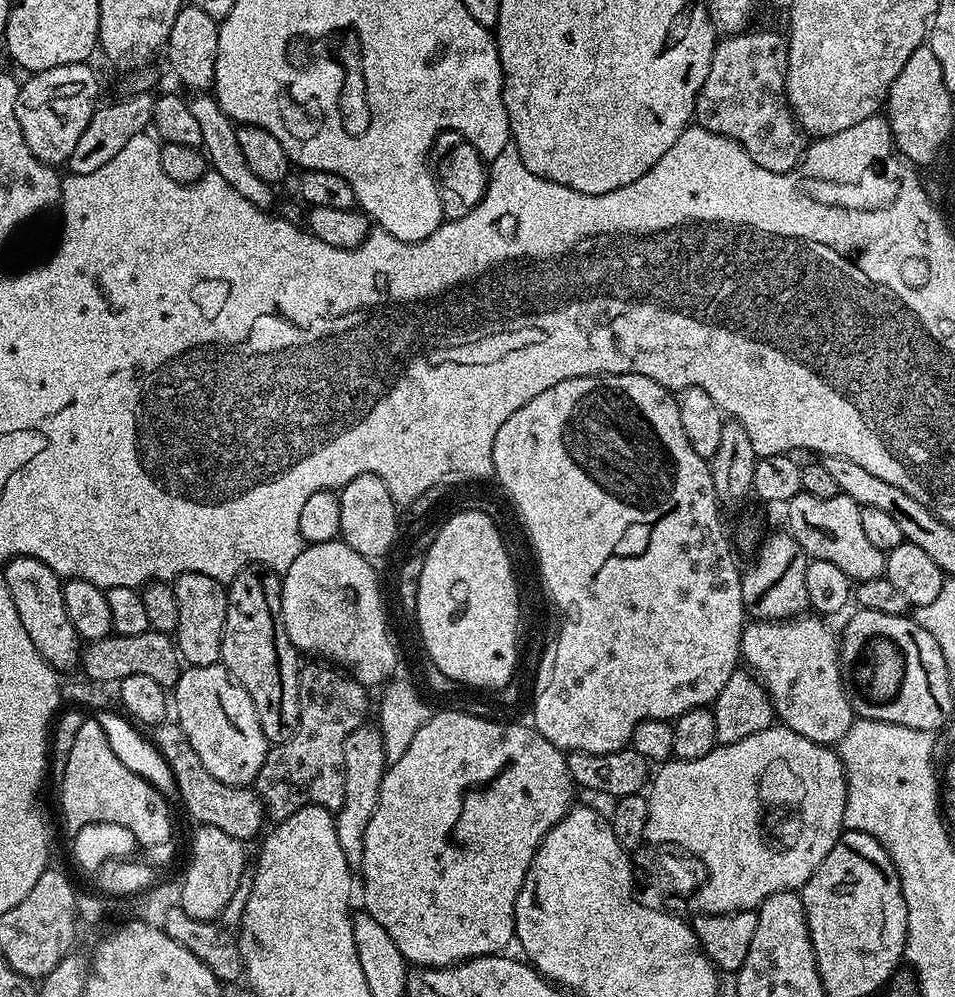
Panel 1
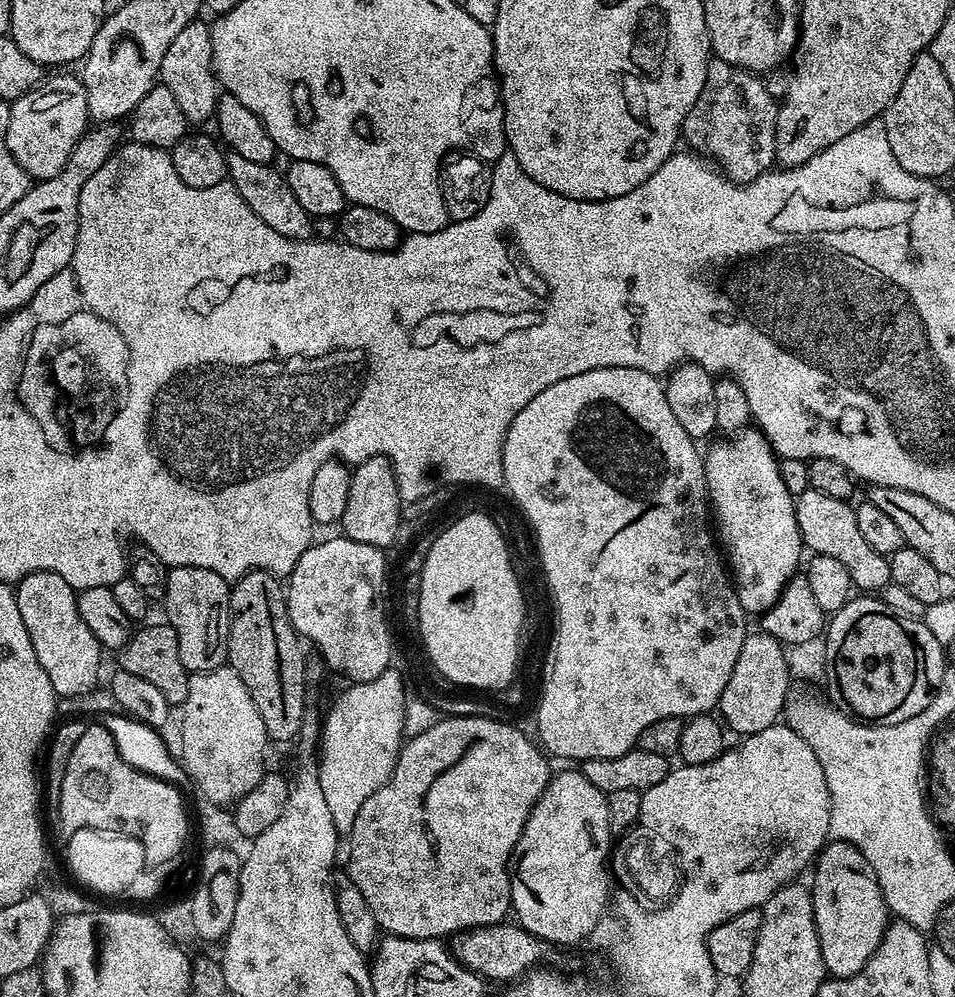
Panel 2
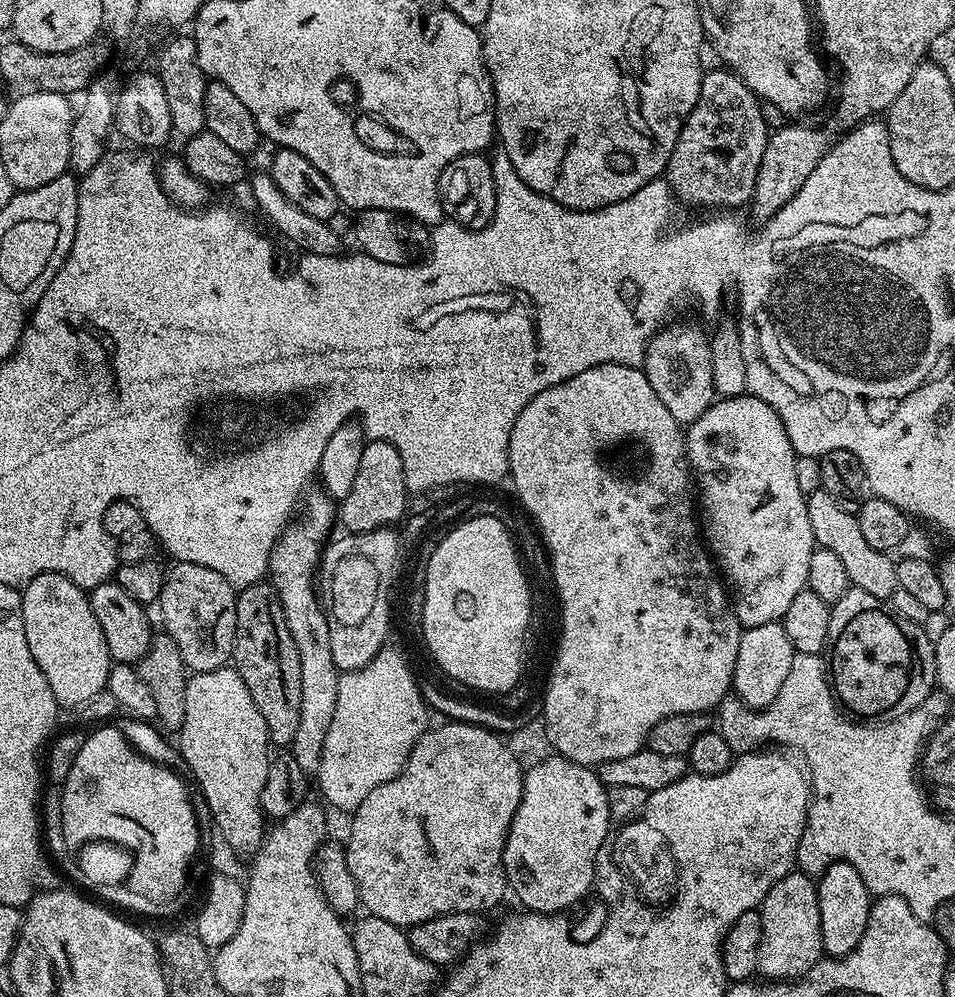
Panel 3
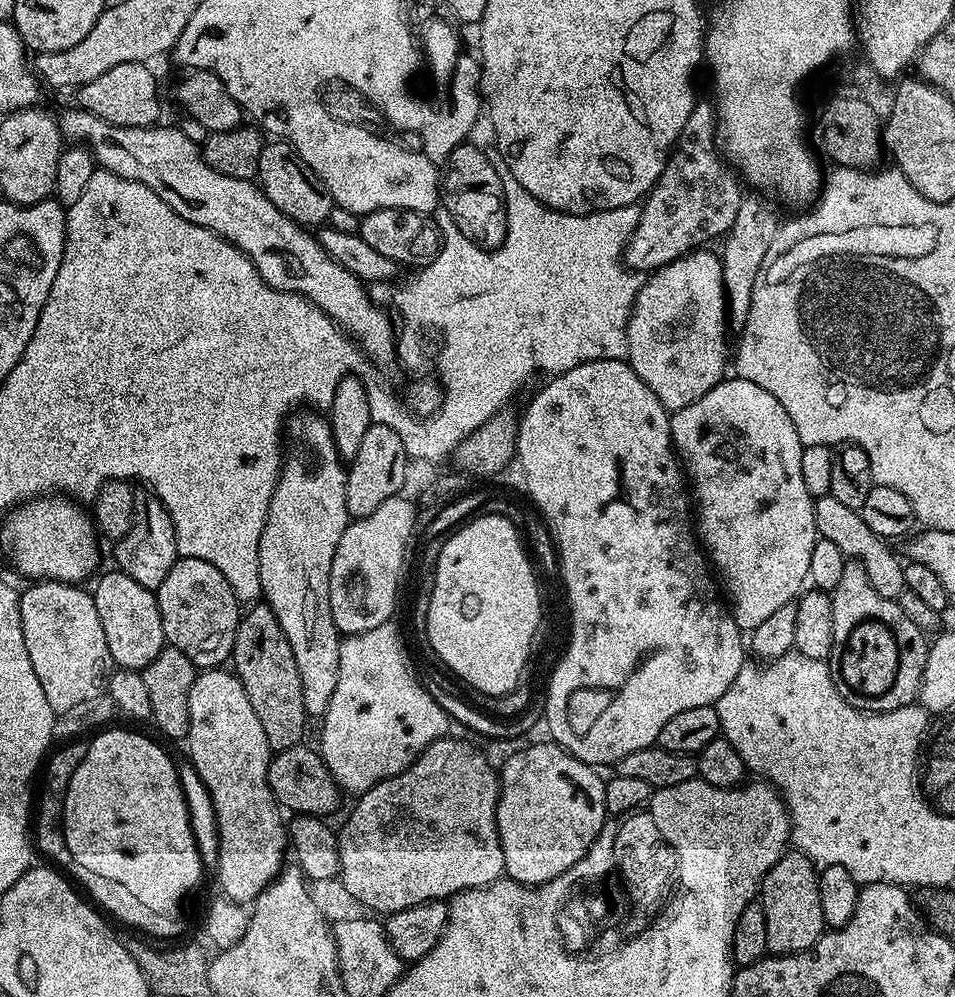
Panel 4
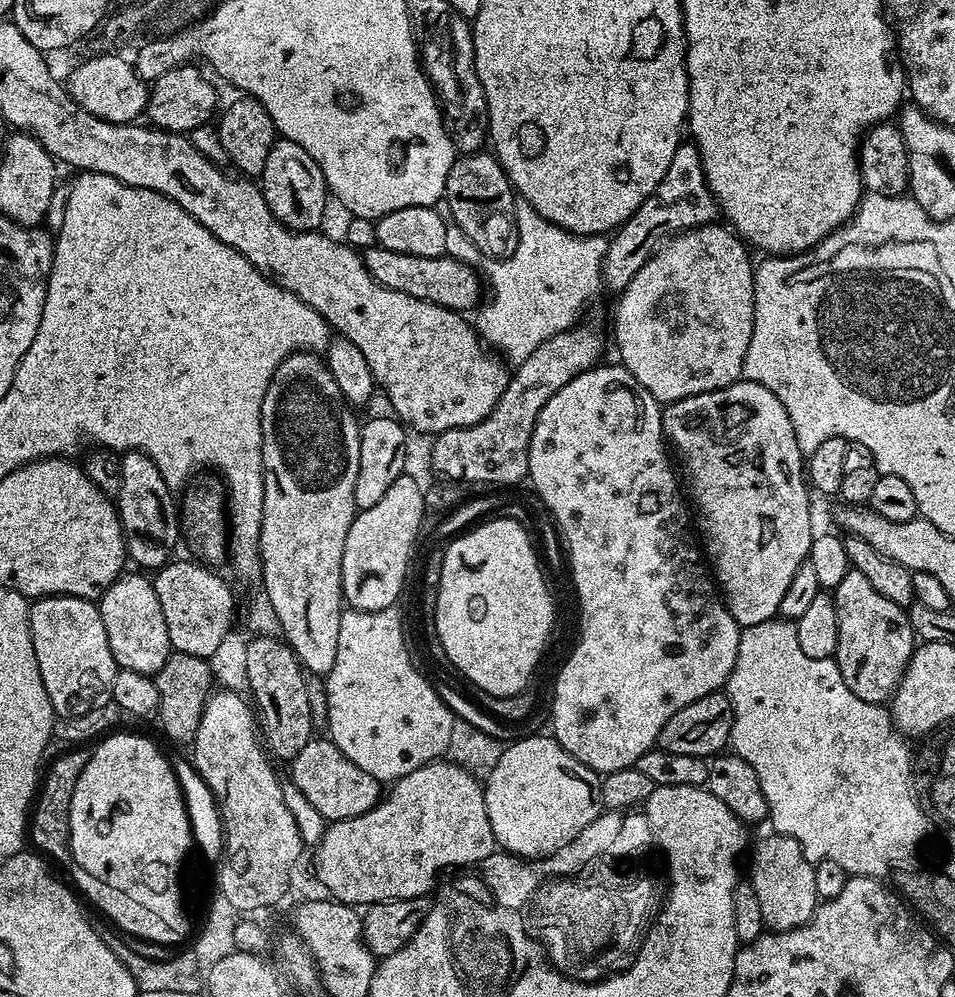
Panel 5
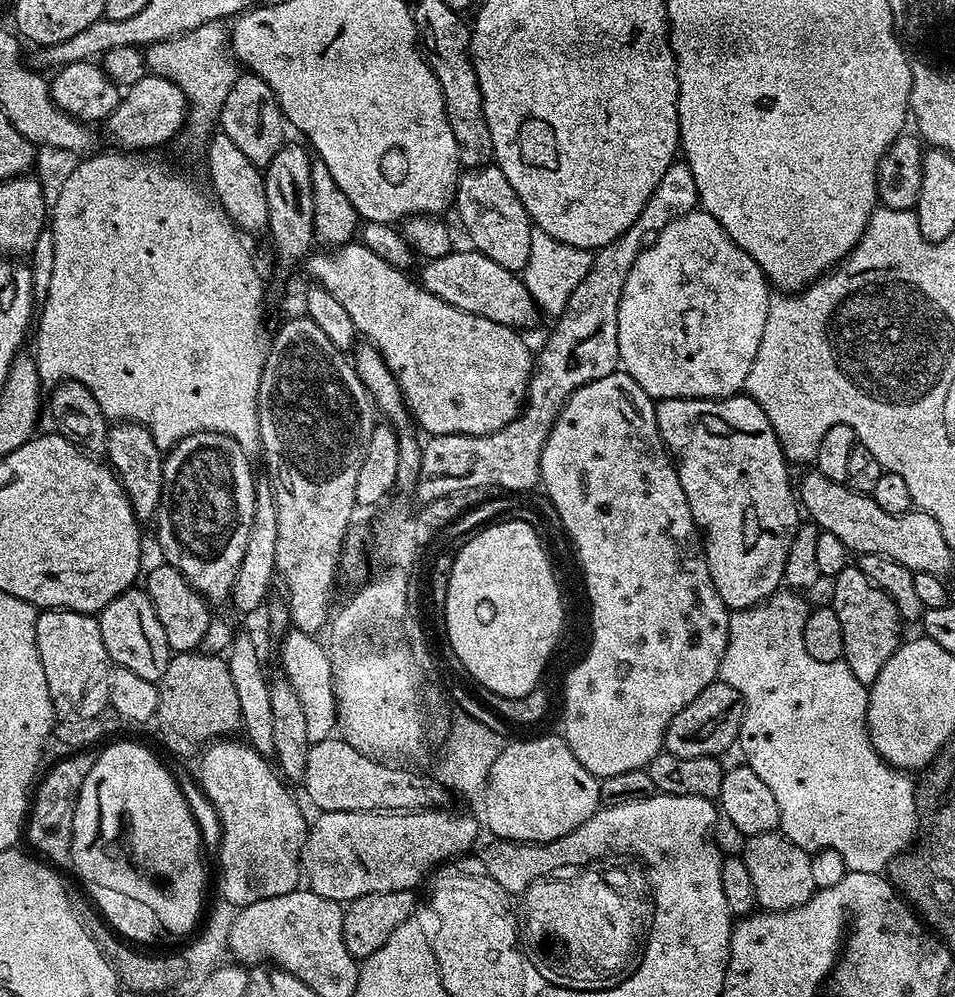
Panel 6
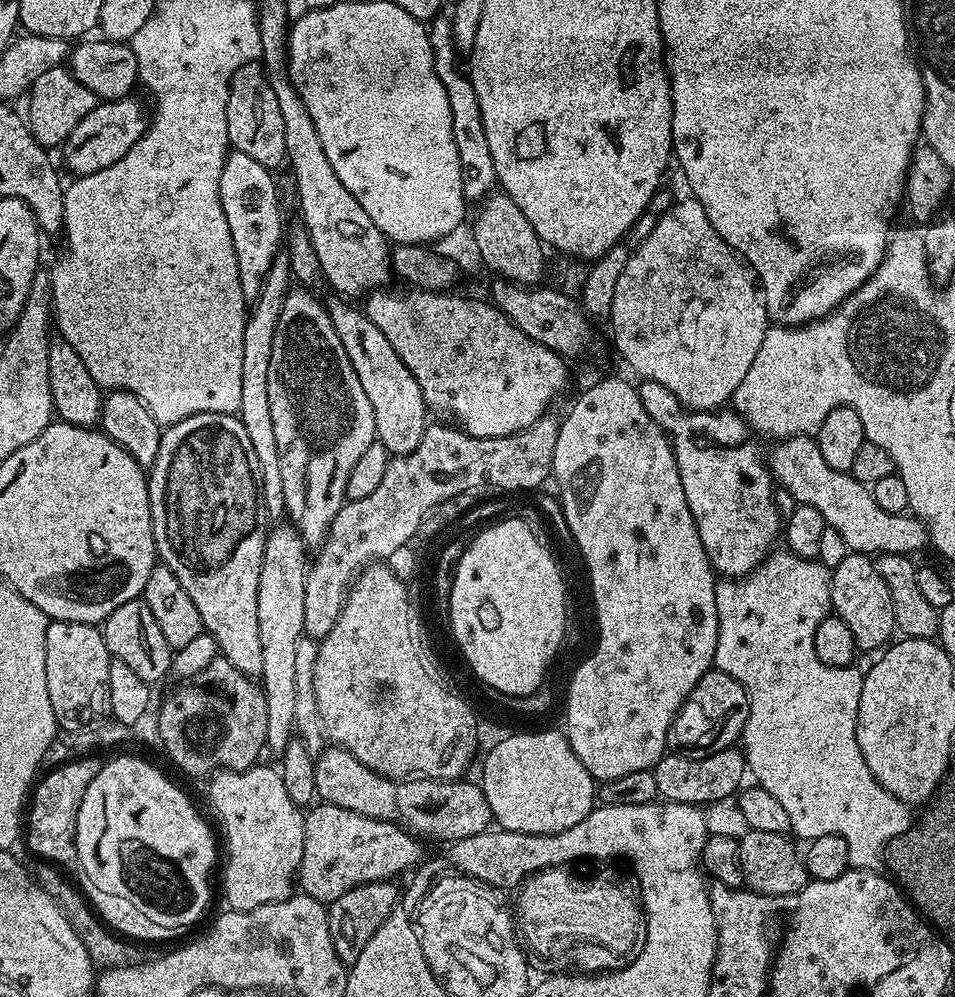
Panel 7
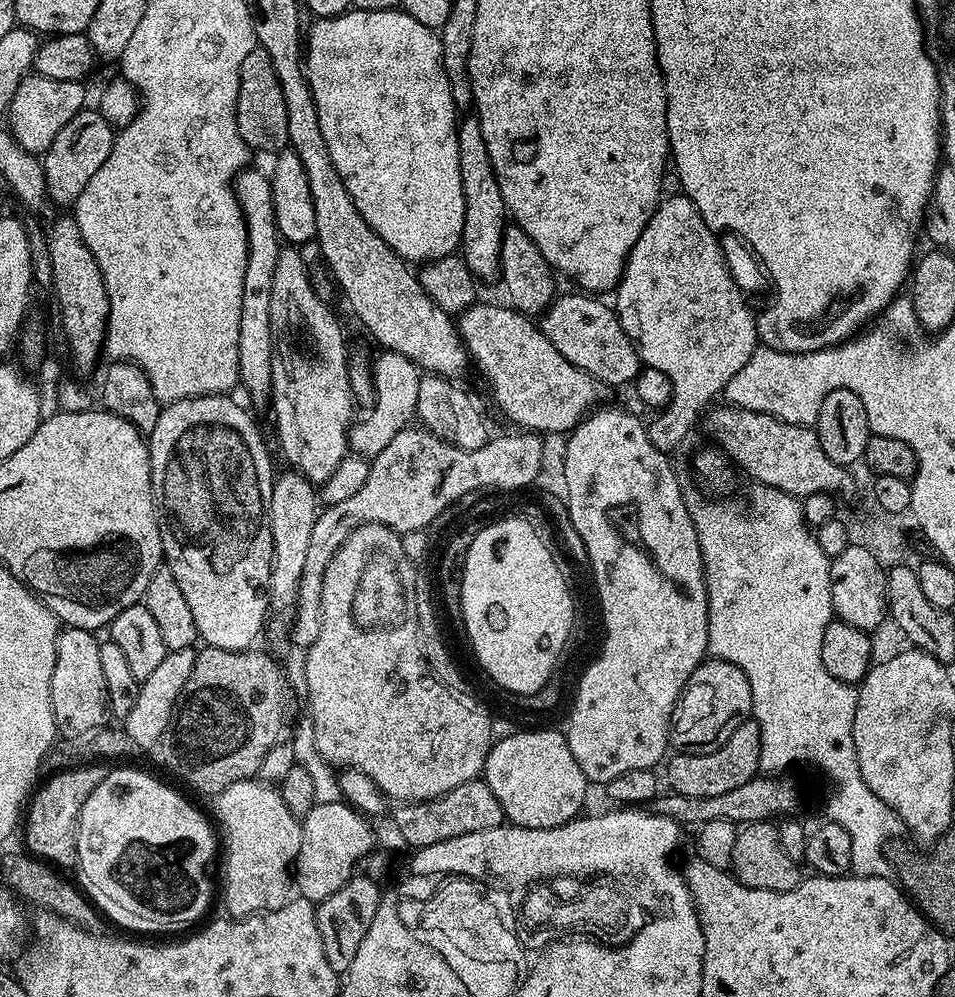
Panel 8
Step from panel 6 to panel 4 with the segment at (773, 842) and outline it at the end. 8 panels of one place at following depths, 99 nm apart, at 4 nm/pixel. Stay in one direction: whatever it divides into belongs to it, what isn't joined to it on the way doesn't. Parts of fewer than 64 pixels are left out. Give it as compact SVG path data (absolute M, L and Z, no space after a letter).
M788 850L764 876L760 884L758 902L766 914L766 938L768 952L777 956L789 956L812 948L826 931L820 897L818 869L799 850Z

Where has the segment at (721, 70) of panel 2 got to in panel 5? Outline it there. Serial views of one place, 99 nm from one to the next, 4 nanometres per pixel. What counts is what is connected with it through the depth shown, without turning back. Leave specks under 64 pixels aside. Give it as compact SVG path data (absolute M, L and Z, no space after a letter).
M681 142L678 150L674 150L674 158L670 158L670 166L662 182L658 182L654 194L650 194L650 198L638 206L635 214L611 233L608 249L600 264L600 275L607 291L609 288L613 294L623 292L630 278L634 278L634 274L646 266L646 262L665 240L678 232L689 232L692 228L713 223L717 216L718 205L706 182L700 149L695 143Z

